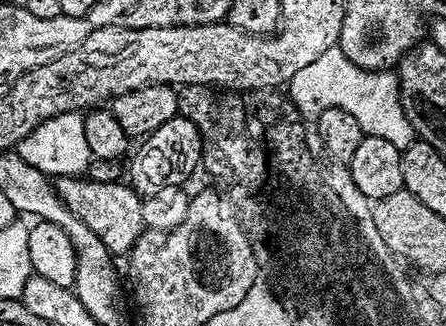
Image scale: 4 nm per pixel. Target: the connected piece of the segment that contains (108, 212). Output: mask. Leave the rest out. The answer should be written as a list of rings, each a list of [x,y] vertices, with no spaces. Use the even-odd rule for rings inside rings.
[[[60,175],[53,186],[59,199],[93,233],[97,233],[97,241],[105,245],[105,249],[113,257],[126,256],[139,240],[145,228],[143,226],[143,199],[134,187],[123,183],[106,183],[103,179],[87,179],[78,175]]]

